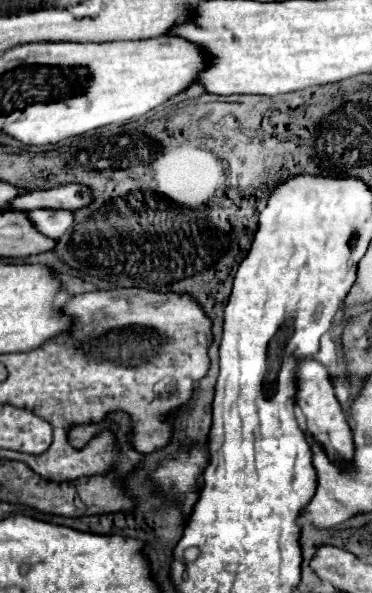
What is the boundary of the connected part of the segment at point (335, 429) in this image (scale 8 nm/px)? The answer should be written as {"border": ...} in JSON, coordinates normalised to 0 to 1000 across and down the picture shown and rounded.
{"border":[[[849,604],[839,607],[812,607],[801,614],[801,664],[796,664],[796,681],[823,702],[828,728],[849,739],[849,745],[871,755],[876,769],[925,786],[952,772],[952,742],[946,742],[946,725],[930,712],[930,702],[919,695],[919,685],[898,664],[898,651],[887,641],[887,631],[871,614],[860,614]]]}

